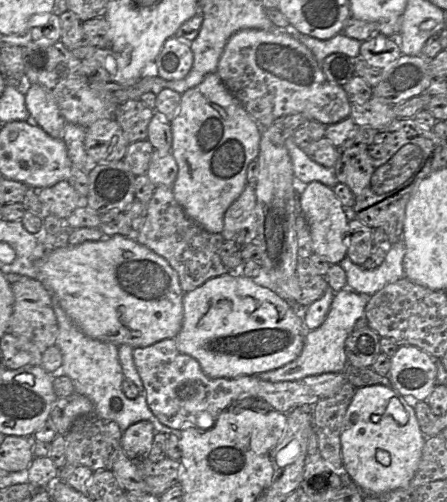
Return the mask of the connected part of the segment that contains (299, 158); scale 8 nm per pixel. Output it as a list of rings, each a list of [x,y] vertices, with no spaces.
[[[292,136],[284,140],[293,166],[294,177],[304,184],[320,182],[334,188],[339,182],[335,176],[334,167],[326,168],[312,161],[293,141]]]

